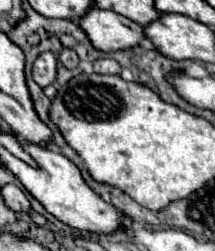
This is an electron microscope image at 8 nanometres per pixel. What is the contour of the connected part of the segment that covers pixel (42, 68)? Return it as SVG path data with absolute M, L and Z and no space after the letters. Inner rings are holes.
M42 53L34 67L32 67L32 77L40 87L46 87L56 81L56 67L58 67L58 57L54 53Z

